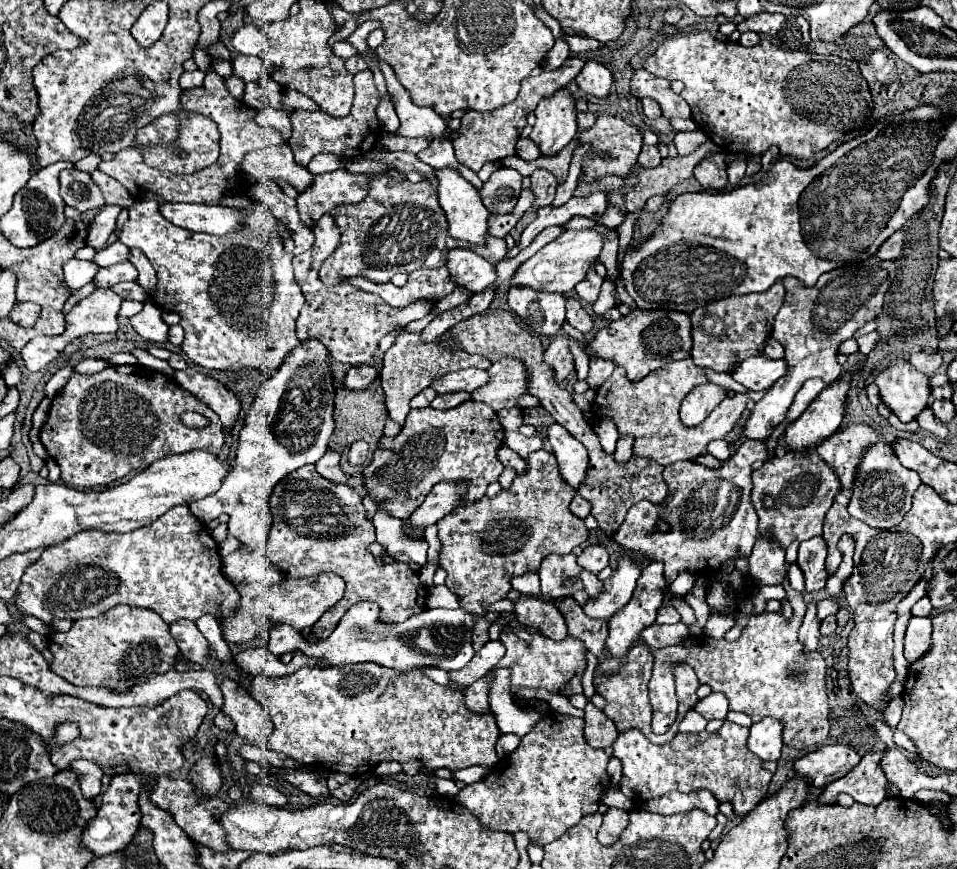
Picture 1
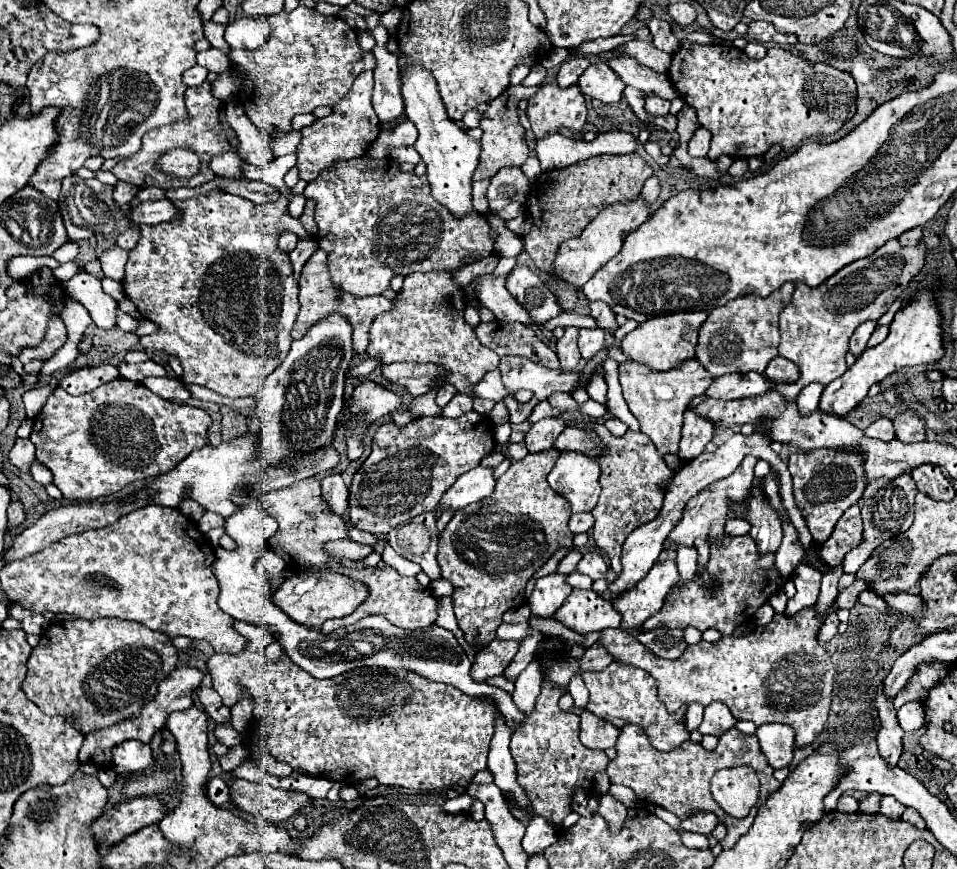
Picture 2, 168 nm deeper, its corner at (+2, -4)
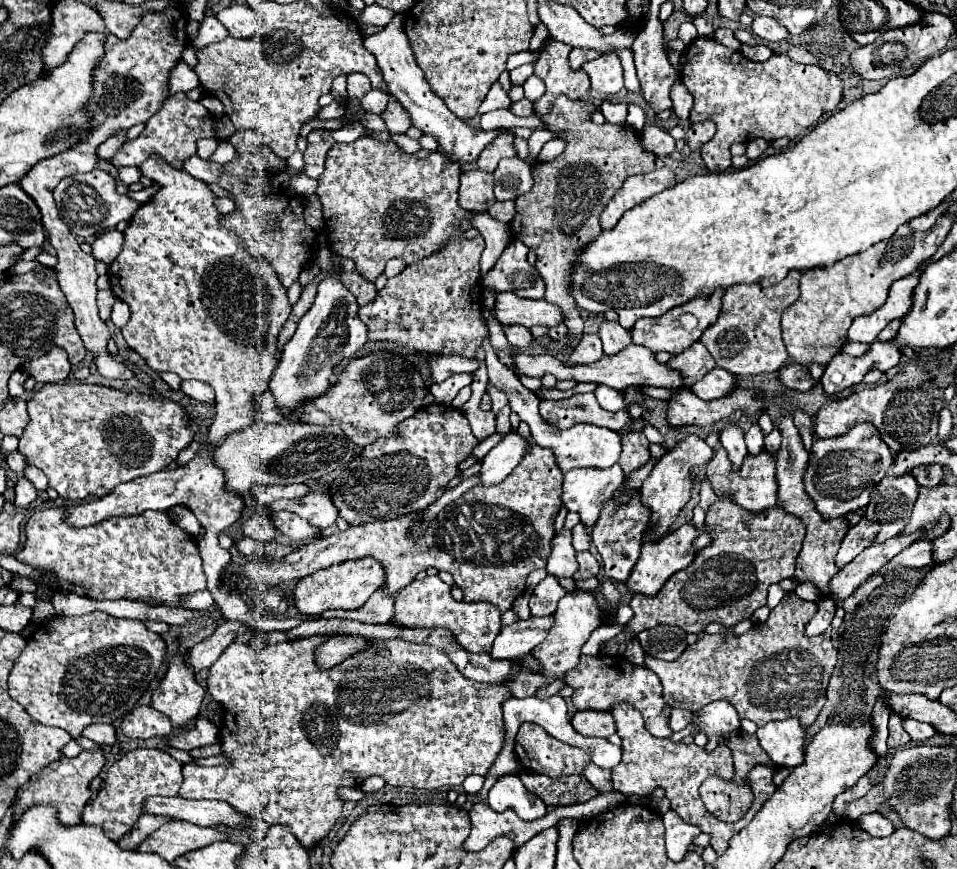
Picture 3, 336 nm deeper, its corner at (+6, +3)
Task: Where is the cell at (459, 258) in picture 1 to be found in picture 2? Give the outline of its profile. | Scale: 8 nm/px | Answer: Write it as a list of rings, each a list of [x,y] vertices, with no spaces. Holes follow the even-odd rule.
[[[480,275],[476,277],[476,281],[482,281],[480,285],[480,293],[478,293],[478,301],[488,307],[496,319],[500,321],[514,321],[514,323],[524,323],[524,325],[532,325],[532,317],[528,315],[528,311],[506,291],[504,283],[506,277],[498,277],[492,279],[492,275]]]

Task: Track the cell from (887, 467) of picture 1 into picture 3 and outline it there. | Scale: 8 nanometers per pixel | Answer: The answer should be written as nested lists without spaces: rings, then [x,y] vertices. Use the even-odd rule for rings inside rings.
[[[912,474],[886,476],[878,486],[874,486],[868,506],[864,506],[864,518],[880,526],[872,544],[886,542],[900,534],[910,520],[912,506],[918,498],[918,482]]]

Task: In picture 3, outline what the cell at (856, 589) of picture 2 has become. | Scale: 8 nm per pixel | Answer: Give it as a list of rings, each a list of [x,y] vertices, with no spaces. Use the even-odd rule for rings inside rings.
[[[918,540],[914,542],[914,546],[908,546],[906,550],[902,550],[902,554],[896,554],[894,560],[890,560],[886,566],[882,566],[882,570],[874,572],[868,580],[872,580],[874,576],[888,576],[896,566],[914,566],[914,568],[924,568],[932,564],[932,546],[926,540]]]

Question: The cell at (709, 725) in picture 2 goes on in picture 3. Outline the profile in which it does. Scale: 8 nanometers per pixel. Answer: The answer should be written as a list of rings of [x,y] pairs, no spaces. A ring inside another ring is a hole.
[[[718,700],[718,702],[710,702],[702,710],[698,710],[694,714],[694,724],[708,736],[708,744],[705,748],[712,750],[720,744],[724,734],[740,728],[740,718],[732,704]]]

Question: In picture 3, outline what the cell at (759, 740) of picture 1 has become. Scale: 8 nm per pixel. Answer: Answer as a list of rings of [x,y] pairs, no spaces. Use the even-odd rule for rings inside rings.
[[[788,718],[782,722],[768,722],[758,728],[756,736],[760,746],[770,756],[776,766],[794,768],[798,762],[804,762],[804,734],[798,718]]]

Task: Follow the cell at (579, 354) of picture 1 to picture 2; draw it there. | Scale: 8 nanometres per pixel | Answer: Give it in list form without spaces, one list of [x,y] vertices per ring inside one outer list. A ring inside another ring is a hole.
[[[590,381],[586,391],[588,391],[592,401],[602,403],[606,407],[606,381]]]

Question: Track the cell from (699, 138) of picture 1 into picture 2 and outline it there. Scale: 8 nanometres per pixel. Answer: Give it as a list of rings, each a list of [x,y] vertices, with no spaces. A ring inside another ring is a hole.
[[[698,127],[696,133],[692,135],[692,139],[688,141],[688,153],[692,157],[706,157],[708,153],[708,145],[710,145],[710,131],[704,127]]]

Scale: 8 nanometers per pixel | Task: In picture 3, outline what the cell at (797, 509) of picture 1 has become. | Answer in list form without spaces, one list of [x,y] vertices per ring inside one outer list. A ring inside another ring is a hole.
[[[870,422],[854,426],[854,430],[842,434],[842,438],[822,438],[820,456],[816,452],[818,442],[810,452],[808,470],[804,474],[804,490],[814,500],[816,510],[822,518],[832,520],[840,518],[852,510],[860,510],[870,502],[870,492],[876,482],[886,476],[886,470],[892,464],[892,452],[882,442],[878,428]]]

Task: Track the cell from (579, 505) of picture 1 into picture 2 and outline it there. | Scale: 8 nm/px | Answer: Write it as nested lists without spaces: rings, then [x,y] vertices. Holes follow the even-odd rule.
[[[576,513],[570,519],[570,531],[572,533],[588,533],[594,525],[594,517],[588,513]]]

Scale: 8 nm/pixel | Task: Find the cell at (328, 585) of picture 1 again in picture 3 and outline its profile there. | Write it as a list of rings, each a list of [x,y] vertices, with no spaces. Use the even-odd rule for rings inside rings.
[[[362,558],[362,560],[348,560],[342,564],[334,564],[326,570],[318,570],[308,578],[300,578],[294,586],[294,604],[306,616],[320,616],[324,610],[340,608],[340,610],[354,610],[360,608],[374,592],[382,586],[386,574],[378,560]]]

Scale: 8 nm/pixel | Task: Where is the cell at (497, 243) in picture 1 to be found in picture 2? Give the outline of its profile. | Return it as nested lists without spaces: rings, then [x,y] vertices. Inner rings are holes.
[[[364,155],[348,161],[340,159],[306,185],[304,197],[316,201],[316,223],[320,229],[318,247],[328,255],[328,269],[334,277],[334,285],[346,289],[346,293],[354,297],[380,295],[390,287],[394,275],[456,269],[466,261],[478,261],[494,251],[494,243],[488,237],[490,225],[484,215],[470,211],[462,219],[454,217],[432,197],[426,177],[400,171],[400,165],[392,159],[368,159]]]

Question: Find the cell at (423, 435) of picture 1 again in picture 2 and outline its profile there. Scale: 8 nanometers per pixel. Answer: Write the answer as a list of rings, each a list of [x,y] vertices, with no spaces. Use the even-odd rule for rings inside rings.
[[[468,411],[458,419],[418,417],[406,427],[398,427],[394,421],[380,425],[372,453],[354,473],[348,489],[350,523],[356,529],[386,535],[404,521],[434,511],[450,485],[462,473],[478,467],[480,459],[492,451],[492,421],[476,411]]]

